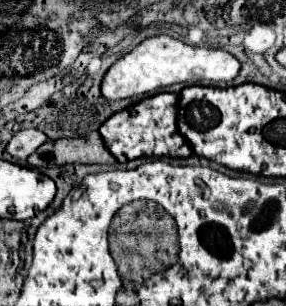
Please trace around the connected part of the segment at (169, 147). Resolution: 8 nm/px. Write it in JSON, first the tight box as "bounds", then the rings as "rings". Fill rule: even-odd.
{"bounds":[100,93,192,163],"rings":[[[158,93],[148,97],[130,109],[112,115],[100,129],[104,145],[118,159],[126,163],[138,157],[190,157],[192,149],[188,141],[178,133],[178,93]]]}

